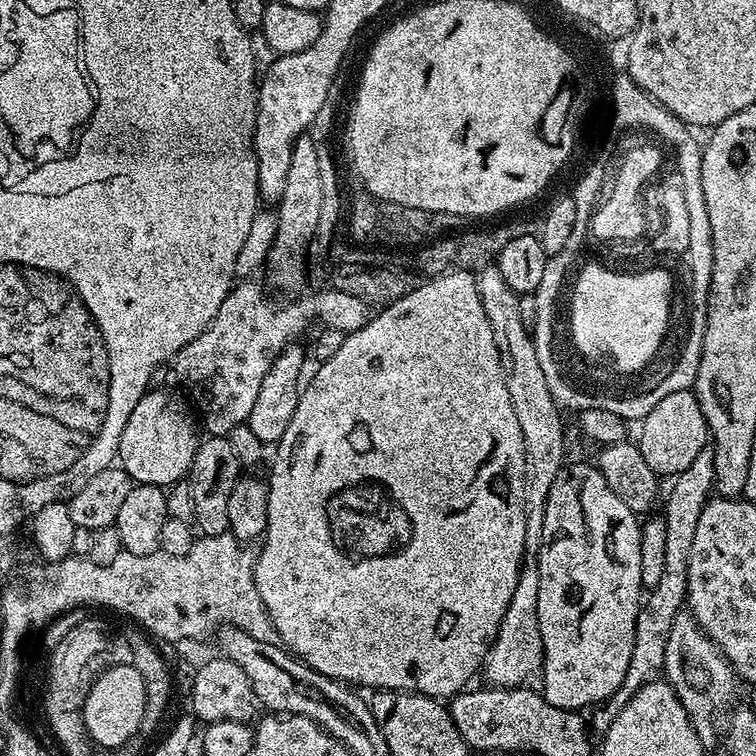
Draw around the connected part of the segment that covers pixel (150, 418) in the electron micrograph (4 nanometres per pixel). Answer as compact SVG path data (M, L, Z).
M168 388L147 391L127 419L119 439L117 459L135 483L168 488L191 473L200 432L191 405L183 395L180 396Z

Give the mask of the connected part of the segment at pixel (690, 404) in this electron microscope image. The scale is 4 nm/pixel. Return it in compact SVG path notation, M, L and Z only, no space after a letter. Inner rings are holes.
M691 389L674 392L660 400L643 418L640 427L642 428L637 448L650 468L664 478L675 477L682 470L686 470L690 463L698 458L698 454L708 446L710 440L707 417L702 414L695 393Z

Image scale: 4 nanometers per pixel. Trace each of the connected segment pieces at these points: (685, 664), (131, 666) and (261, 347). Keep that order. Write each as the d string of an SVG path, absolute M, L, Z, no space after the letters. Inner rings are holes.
M691 611L677 612L670 626L663 675L668 685L676 692L678 702L682 702L686 714L692 719L694 730L701 740L711 742L716 736L715 720L737 703L735 700L738 677L732 664L721 654L718 645L701 630L700 623L692 617Z
M125 662L108 668L96 679L84 703L85 730L103 748L121 748L141 731L144 706L148 703L146 686L135 663Z
M237 283L228 293L226 302L222 302L218 314L214 314L207 330L174 358L175 379L177 376L184 383L183 391L194 405L203 431L208 436L228 436L239 424L248 423L262 378L266 378L266 370L270 370L274 358L282 354L286 345L301 339L300 331L311 320L347 334L362 330L362 326L369 324L374 315L369 301L355 291L341 292L339 288L329 286L325 292L301 295L296 298L301 300L279 308L274 301L268 300L267 291L254 283Z

